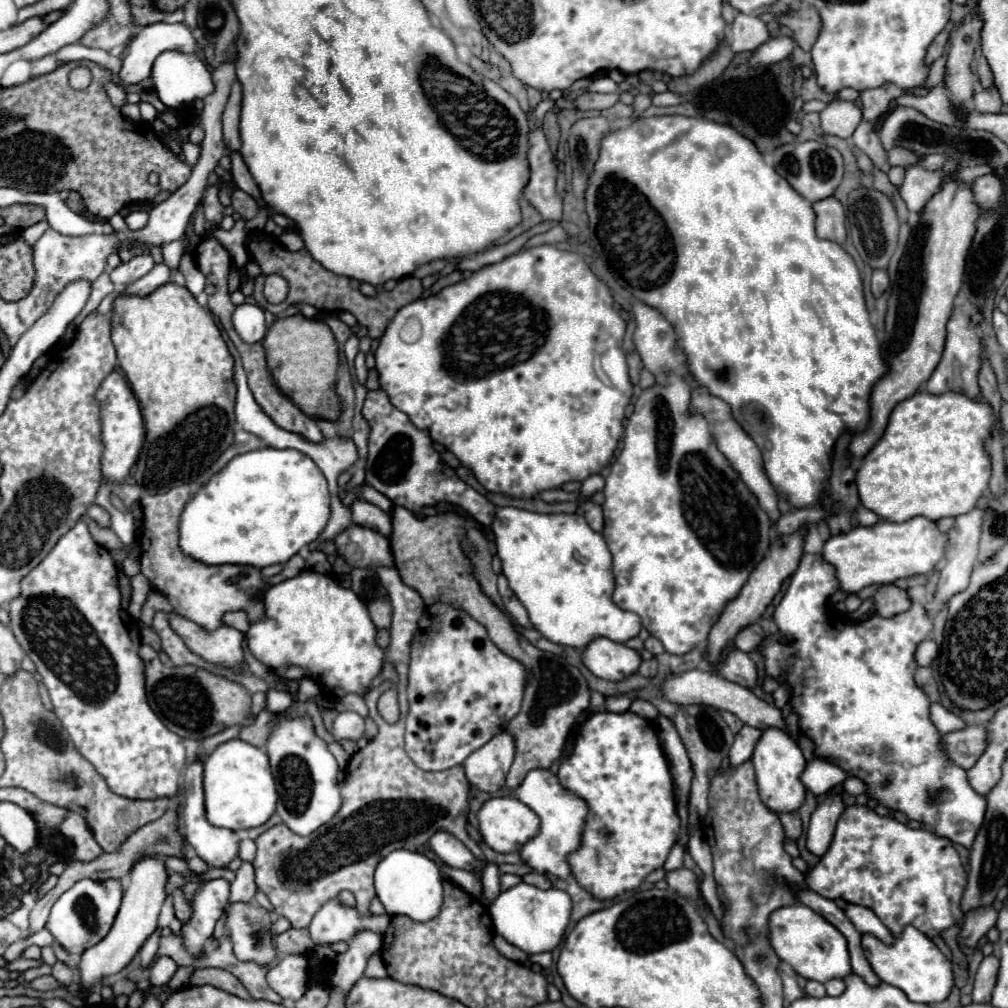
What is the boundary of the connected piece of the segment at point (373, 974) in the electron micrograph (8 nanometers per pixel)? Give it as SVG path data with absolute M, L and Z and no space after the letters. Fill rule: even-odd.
M372 955L368 959L368 965L366 965L366 971L364 971L364 977L370 977L370 979L384 979L388 977L386 969L384 969L384 963L378 955Z

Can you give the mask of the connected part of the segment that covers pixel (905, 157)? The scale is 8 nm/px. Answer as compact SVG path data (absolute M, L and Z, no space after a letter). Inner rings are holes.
M892 147L888 151L888 163L890 165L916 165L918 157L912 155L910 151L906 151L904 147Z

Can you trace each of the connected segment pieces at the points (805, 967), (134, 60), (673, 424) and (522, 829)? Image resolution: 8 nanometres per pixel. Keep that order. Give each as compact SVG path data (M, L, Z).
M794 903L790 907L780 907L770 917L770 945L774 947L776 955L790 963L792 969L802 975L804 979L814 979L826 983L828 979L844 977L852 973L850 967L850 953L844 935L828 923L822 915L812 911L802 903Z
M154 23L142 27L130 41L130 53L124 57L120 69L122 83L136 85L148 81L156 57L168 49L194 53L198 43L184 23Z
M668 375L668 383L664 383L664 385L656 383L640 393L640 397L634 403L634 413L628 419L628 425L624 429L624 447L622 447L620 455L616 457L616 463L610 467L610 475L606 477L606 485L602 489L602 493L604 493L604 503L602 503L604 531L602 531L602 535L612 553L612 575L614 575L614 585L616 585L614 593L612 593L612 601L620 609L636 613L640 617L642 625L650 631L650 635L660 639L664 649L672 655L684 655L706 641L712 625L720 617L726 603L732 601L740 593L740 589L748 581L748 575L766 557L766 553L770 549L770 519L768 519L766 511L760 507L756 495L752 495L752 491L748 491L746 483L734 471L730 461L718 451L708 419L700 413L690 413L690 395L692 395L692 389L680 375Z
M512 797L488 799L480 813L480 833L484 843L498 853L514 853L536 835L540 819L534 811L528 811L524 803L516 803Z

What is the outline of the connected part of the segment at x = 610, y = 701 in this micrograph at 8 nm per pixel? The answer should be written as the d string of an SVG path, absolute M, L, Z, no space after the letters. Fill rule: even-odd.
M616 695L616 697L606 697L604 707L612 713L626 713L630 709L632 699L628 699L628 695Z

